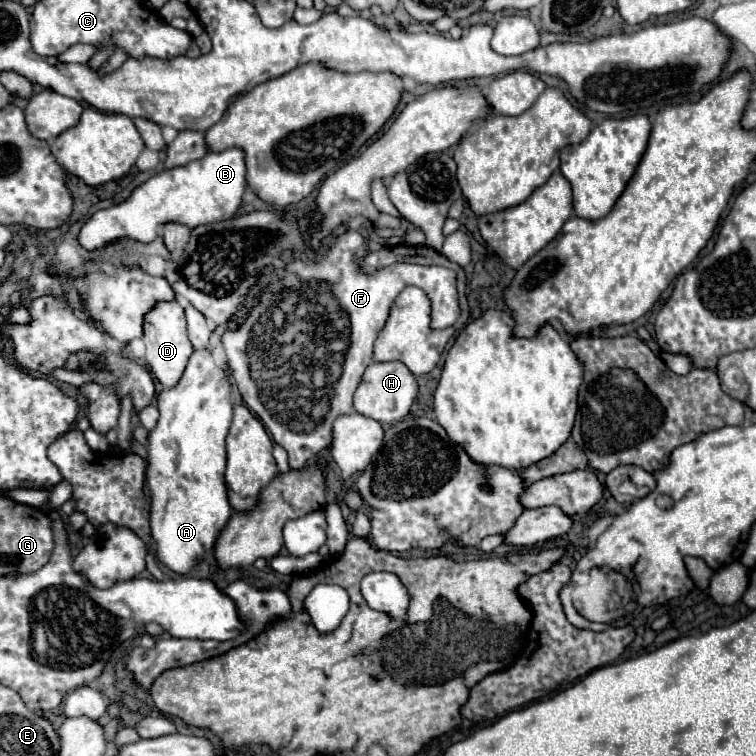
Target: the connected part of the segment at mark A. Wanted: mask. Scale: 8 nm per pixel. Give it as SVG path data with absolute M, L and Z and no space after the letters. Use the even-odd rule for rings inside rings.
M194 350L188 366L174 388L162 390L156 396L156 406L160 412L158 424L148 434L148 468L146 480L152 492L150 528L158 546L158 558L178 574L190 574L200 562L202 552L210 550L216 536L226 526L232 516L232 506L226 494L224 470L226 470L226 436L232 424L234 406L230 400L232 384L226 372L212 360L210 350Z

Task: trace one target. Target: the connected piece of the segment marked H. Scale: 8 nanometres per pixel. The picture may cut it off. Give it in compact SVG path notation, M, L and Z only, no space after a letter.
M372 362L366 368L362 382L354 392L354 408L358 414L368 416L380 424L398 422L410 412L416 394L418 394L416 376L402 362Z

